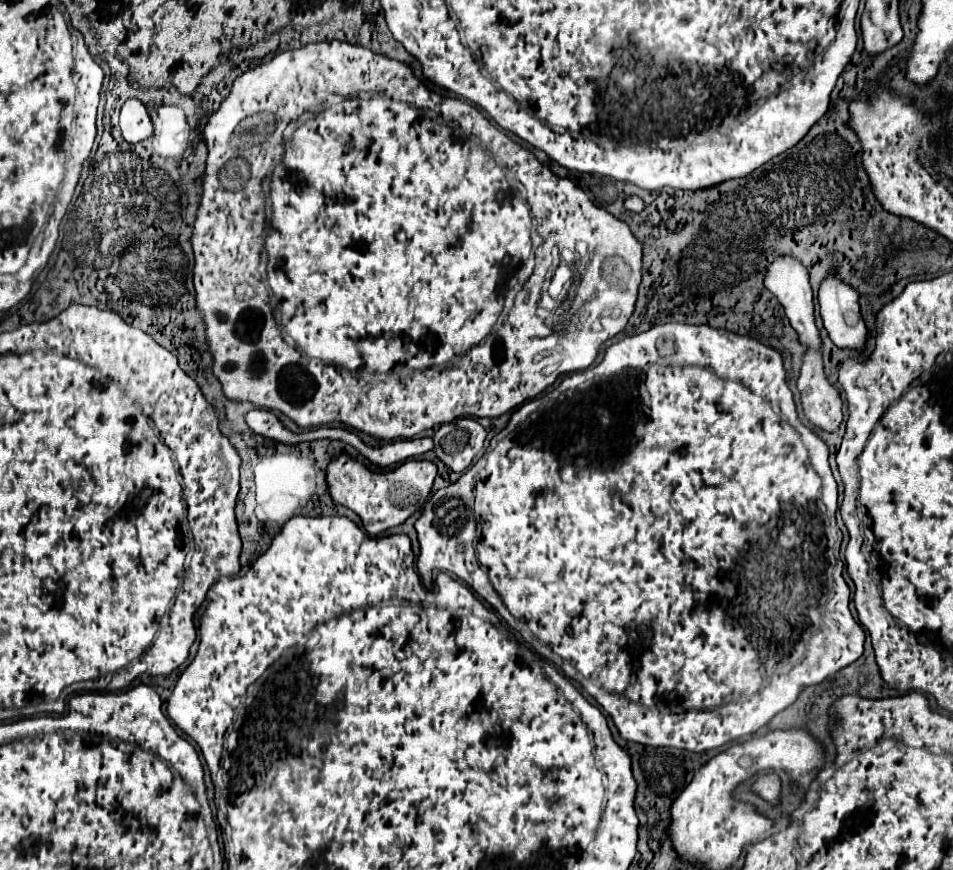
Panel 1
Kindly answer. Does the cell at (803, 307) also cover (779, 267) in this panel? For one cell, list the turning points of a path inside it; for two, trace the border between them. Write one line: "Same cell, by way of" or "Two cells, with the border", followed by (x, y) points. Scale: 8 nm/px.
Same cell, by way of (794, 287)

